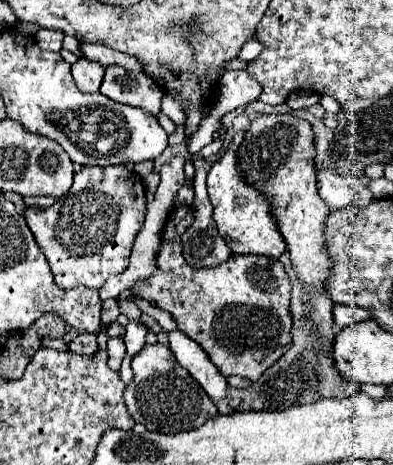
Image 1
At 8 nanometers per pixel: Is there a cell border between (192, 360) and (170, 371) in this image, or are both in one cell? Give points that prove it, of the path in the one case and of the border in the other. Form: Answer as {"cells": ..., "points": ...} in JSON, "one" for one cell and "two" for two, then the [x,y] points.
{"cells":"two","points":[[169,346],[172,353],[176,356],[176,361],[188,370],[188,373],[200,384],[200,387],[204,389],[208,397],[217,404]]}

